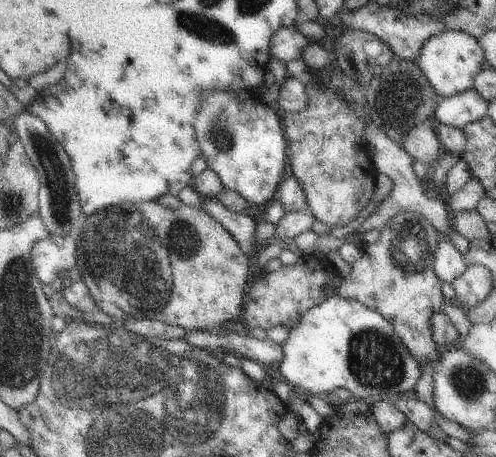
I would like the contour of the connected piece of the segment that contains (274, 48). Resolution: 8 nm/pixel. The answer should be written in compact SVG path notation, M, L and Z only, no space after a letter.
M294 25L279 29L270 40L270 58L274 57L290 63L300 59L304 48L310 42L314 41L312 39L308 40Z

